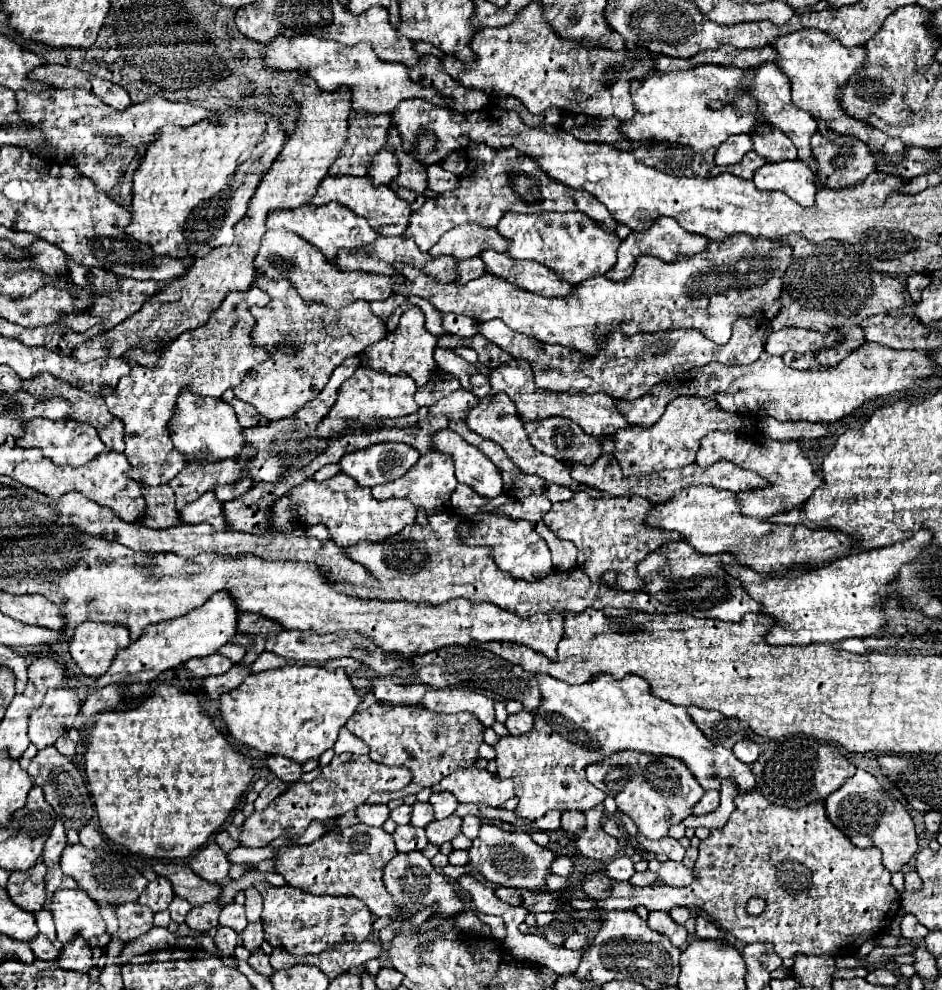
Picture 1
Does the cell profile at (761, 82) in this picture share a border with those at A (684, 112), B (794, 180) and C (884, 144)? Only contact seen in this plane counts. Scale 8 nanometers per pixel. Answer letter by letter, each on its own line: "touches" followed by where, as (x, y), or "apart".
A: touches (753, 98)
B: touches (807, 164)
C: touches (790, 93)

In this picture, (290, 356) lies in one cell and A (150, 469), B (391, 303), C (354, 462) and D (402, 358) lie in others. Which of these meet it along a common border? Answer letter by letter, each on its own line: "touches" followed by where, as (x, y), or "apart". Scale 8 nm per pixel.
A: touches (254, 347)
B: touches (375, 313)
C: apart
D: touches (373, 344)

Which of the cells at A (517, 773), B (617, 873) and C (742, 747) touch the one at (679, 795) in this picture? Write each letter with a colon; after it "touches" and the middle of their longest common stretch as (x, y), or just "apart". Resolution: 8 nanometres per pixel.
A: touches (642, 753)
B: apart
C: apart

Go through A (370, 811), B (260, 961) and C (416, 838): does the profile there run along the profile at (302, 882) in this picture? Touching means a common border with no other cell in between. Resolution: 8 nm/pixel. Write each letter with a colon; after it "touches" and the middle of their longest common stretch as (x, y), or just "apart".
A: touches (370, 824)
B: apart
C: touches (394, 843)

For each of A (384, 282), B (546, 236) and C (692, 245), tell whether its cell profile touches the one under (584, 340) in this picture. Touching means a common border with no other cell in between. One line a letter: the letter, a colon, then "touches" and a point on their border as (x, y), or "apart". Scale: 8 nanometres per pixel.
A: touches (397, 282)
B: touches (588, 278)
C: touches (657, 258)

